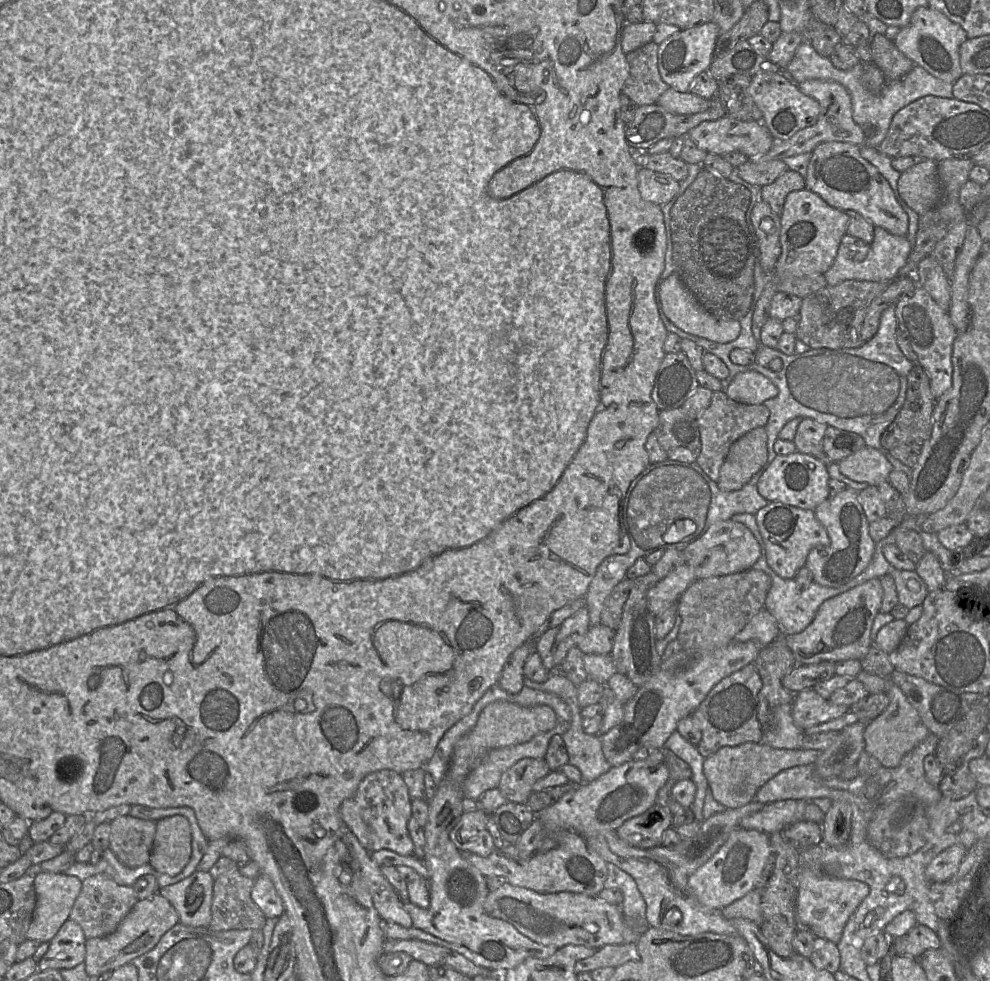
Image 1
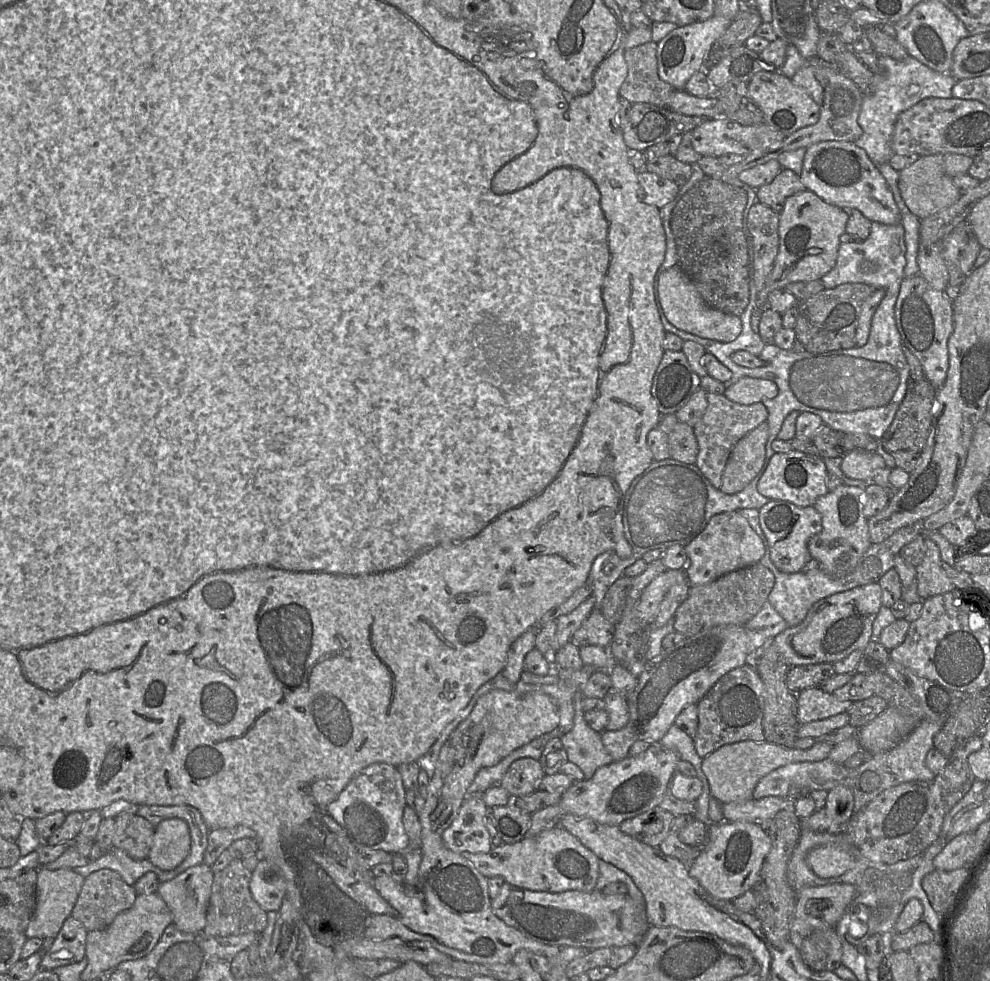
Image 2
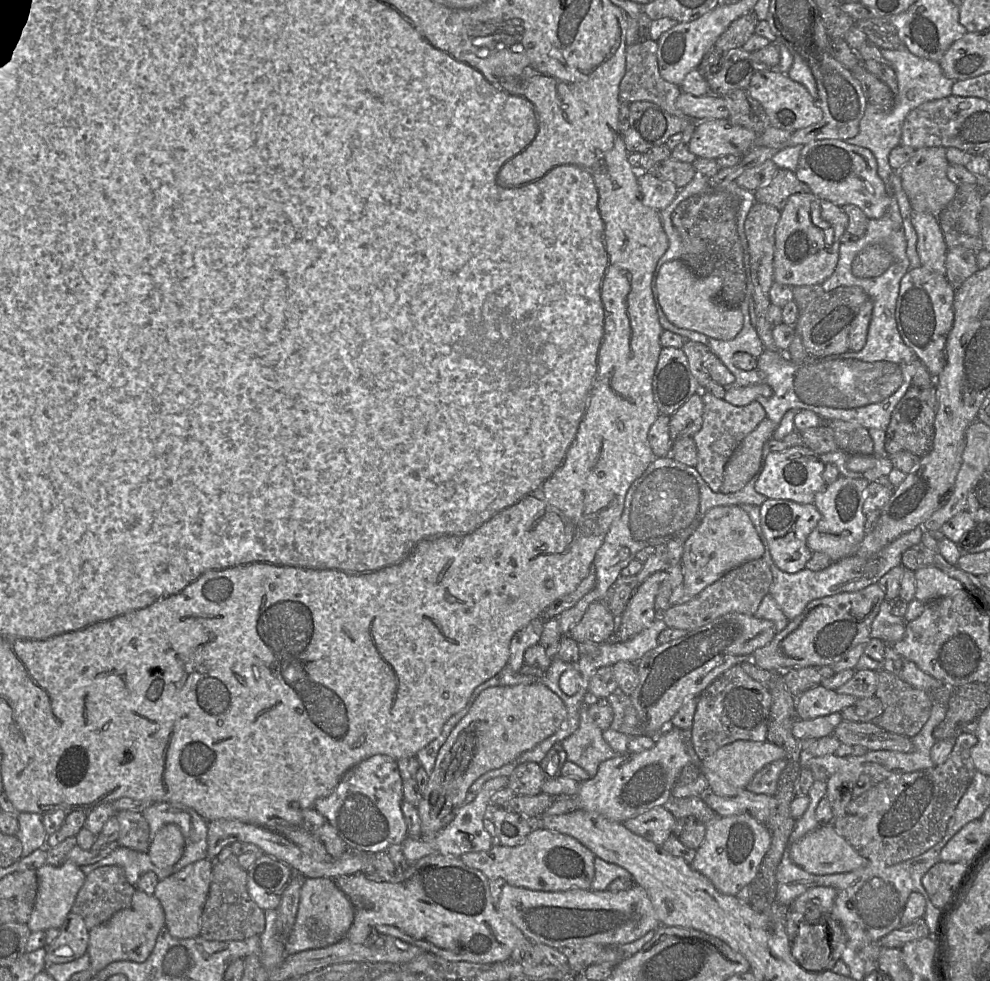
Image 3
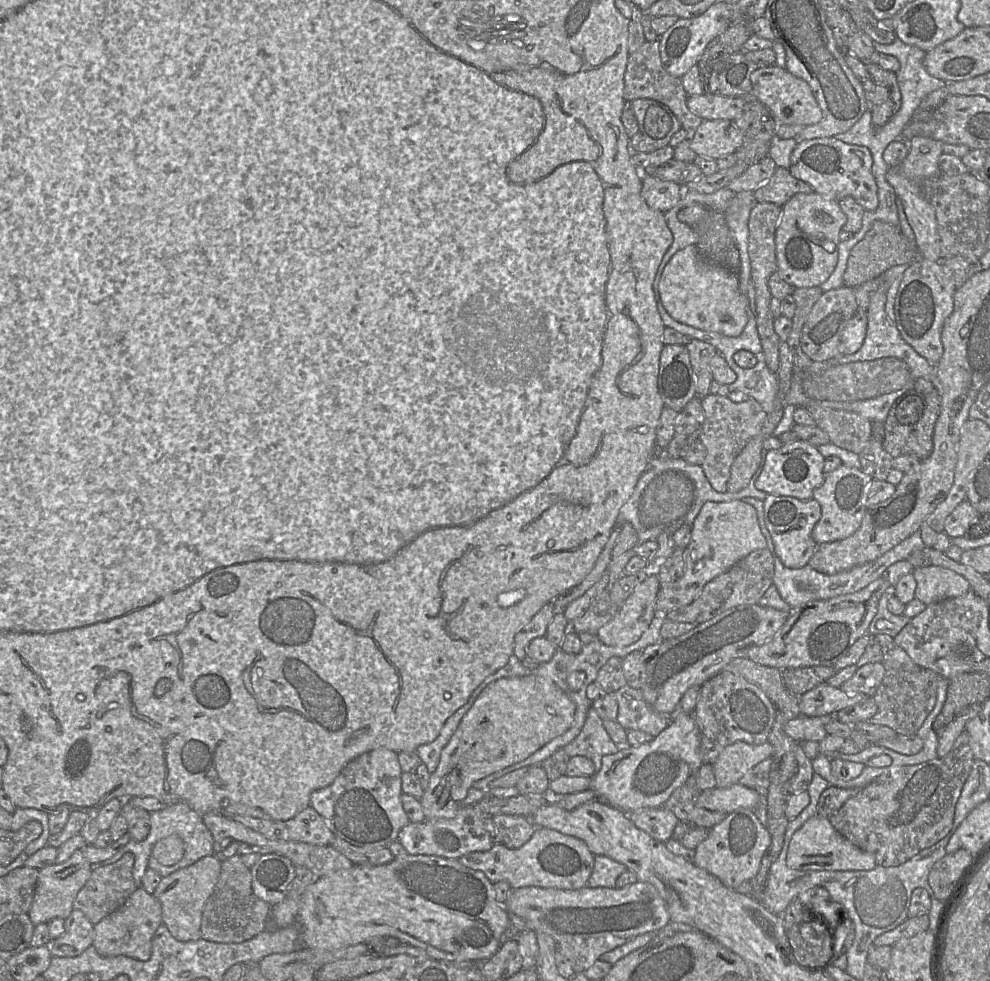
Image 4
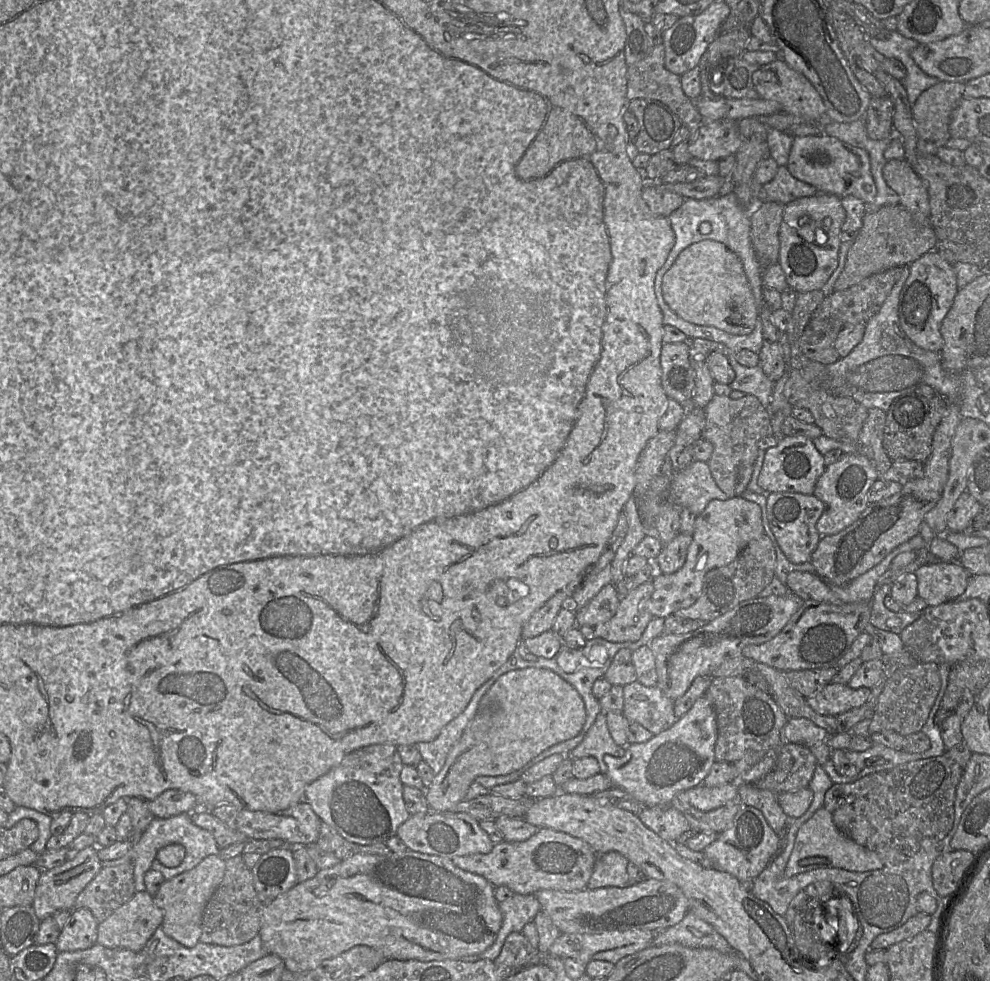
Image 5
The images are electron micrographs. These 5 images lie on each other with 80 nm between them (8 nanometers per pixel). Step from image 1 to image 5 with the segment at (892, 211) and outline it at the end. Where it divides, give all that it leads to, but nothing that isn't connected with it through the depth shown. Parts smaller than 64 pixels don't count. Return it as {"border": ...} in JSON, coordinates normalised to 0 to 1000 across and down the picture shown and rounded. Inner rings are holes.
{"border":[[[832,136],[802,140],[794,170],[801,180],[822,190],[826,197],[848,202],[861,199],[874,208],[880,208],[884,203],[885,189],[876,154]]]}

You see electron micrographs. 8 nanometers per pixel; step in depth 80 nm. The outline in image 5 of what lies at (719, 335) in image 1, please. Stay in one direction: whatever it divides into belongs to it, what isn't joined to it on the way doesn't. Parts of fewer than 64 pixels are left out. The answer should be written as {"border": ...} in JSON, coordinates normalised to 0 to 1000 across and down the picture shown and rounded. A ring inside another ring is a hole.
{"border":[[[711,245],[691,253],[669,283],[669,301],[675,312],[689,325],[700,330],[720,332],[741,341],[761,337],[767,317],[747,263],[730,248]]]}

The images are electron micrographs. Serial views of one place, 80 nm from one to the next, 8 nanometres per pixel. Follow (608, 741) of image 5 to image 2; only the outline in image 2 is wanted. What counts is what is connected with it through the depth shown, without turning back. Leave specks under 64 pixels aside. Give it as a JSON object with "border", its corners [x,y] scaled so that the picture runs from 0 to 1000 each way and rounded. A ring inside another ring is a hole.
{"border":[[[584,704],[580,710],[580,739],[576,746],[567,751],[573,767],[574,777],[584,781],[591,795],[599,792],[602,785],[620,775],[607,754],[607,747],[597,743],[591,735],[589,708]]]}

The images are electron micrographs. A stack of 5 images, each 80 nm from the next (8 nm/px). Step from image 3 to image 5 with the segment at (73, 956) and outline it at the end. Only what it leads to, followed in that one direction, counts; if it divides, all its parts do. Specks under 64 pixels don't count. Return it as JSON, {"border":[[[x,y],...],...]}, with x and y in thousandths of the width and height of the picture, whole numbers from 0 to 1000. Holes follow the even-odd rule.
{"border":[[[74,927],[56,960],[58,969],[73,970],[95,964],[98,961],[99,943],[90,927]]]}

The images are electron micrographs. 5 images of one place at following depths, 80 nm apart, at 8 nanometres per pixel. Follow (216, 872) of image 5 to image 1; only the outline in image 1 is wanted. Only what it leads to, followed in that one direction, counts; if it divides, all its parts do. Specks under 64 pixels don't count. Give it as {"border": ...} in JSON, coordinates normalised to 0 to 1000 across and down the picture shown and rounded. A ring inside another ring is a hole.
{"border":[[[197,888],[185,897],[162,905],[160,910],[178,927],[181,940],[211,945],[216,896],[210,888]]]}

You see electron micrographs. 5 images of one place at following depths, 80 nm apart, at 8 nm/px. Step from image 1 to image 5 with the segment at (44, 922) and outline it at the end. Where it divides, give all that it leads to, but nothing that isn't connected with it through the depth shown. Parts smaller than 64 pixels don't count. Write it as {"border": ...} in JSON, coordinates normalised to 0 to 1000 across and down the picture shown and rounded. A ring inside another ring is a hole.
{"border":[[[96,860],[82,866],[76,875],[68,877],[62,883],[41,887],[40,896],[35,908],[32,925],[38,937],[44,938],[60,928],[73,929],[79,912],[91,900],[103,885],[103,878],[99,874],[100,863]]]}

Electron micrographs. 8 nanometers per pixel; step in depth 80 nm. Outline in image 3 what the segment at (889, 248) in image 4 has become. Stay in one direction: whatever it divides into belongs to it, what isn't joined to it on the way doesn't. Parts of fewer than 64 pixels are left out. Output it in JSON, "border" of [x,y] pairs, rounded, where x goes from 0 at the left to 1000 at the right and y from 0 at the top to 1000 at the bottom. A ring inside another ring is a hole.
{"border":[[[882,249],[864,261],[860,275],[867,283],[883,283],[891,280],[901,267],[901,260],[892,251]]]}

